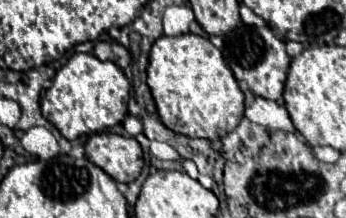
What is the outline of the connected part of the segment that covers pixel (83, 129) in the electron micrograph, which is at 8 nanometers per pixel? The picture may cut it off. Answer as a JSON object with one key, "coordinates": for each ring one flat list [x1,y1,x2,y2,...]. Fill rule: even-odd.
{"coordinates":[[76,53,56,71,52,87,42,99,42,115,72,141,80,135,92,135,118,125,128,113,128,93,130,83,126,75,112,61,100,61,90,53]]}

